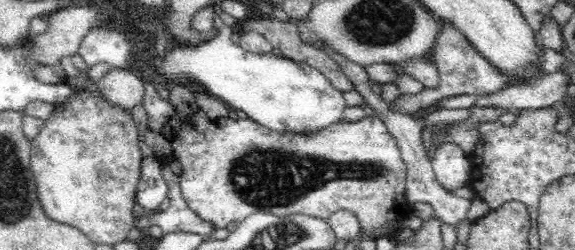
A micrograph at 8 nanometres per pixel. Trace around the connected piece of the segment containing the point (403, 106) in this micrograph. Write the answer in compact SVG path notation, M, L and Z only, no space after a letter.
M447 24L439 32L437 41L434 42L433 61L440 78L436 89L424 89L416 95L402 94L392 104L392 108L401 114L415 114L418 110L432 106L449 96L475 95L483 96L493 94L511 84L516 84L516 76L505 75L495 69L469 41L461 31L455 29L453 24Z

